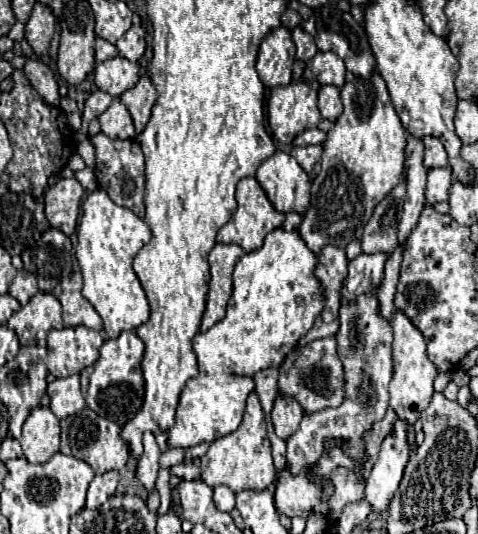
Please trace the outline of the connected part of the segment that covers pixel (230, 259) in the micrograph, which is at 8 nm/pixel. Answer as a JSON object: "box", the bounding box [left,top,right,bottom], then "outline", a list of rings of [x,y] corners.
{"box":[200,244,244,332],"outline":[[[216,244],[208,254],[212,280],[200,332],[206,332],[210,326],[224,318],[228,298],[232,296],[232,270],[242,256],[244,250],[236,244]]]}

